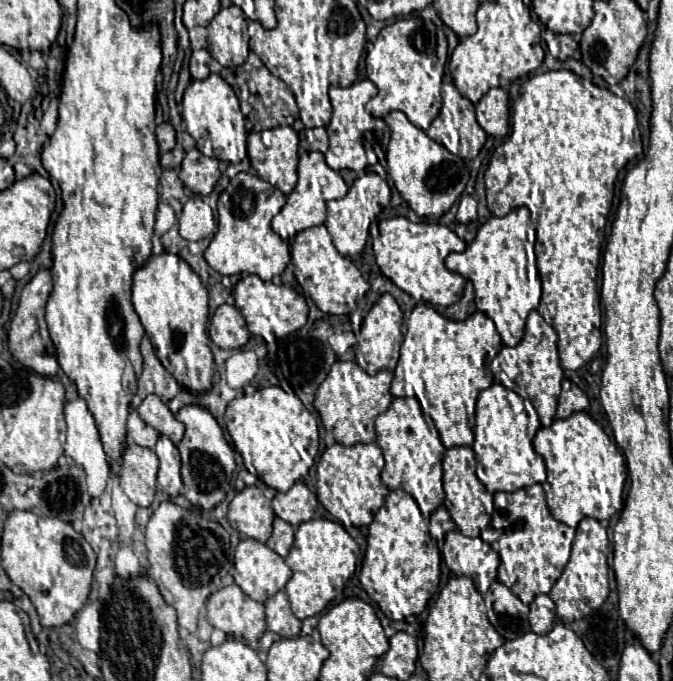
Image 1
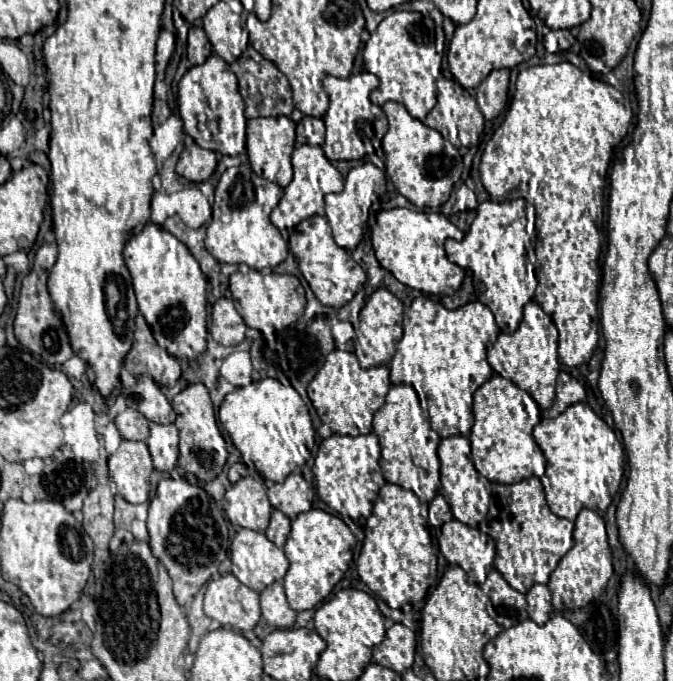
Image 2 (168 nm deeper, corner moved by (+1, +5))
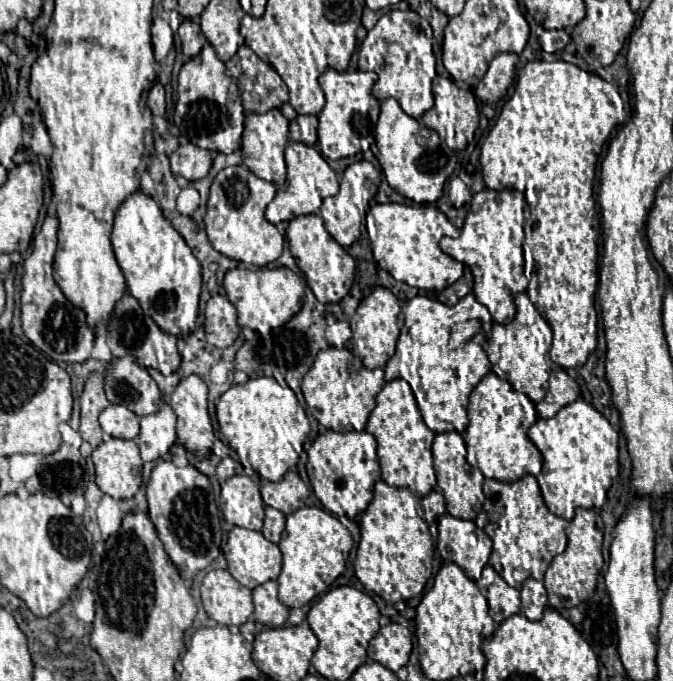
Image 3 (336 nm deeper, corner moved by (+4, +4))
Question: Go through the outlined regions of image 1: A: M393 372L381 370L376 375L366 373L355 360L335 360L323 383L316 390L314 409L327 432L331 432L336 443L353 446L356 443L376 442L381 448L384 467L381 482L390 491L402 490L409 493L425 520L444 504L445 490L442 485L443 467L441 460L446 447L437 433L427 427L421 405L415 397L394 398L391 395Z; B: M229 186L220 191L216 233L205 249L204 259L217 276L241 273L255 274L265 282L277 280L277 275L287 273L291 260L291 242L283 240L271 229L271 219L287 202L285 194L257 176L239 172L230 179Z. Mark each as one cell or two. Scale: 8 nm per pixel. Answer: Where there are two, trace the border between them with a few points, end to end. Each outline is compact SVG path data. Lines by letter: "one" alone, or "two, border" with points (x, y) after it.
A: two, border (393, 397), (390, 405), (374, 419), (373, 428), (376, 441)
B: one

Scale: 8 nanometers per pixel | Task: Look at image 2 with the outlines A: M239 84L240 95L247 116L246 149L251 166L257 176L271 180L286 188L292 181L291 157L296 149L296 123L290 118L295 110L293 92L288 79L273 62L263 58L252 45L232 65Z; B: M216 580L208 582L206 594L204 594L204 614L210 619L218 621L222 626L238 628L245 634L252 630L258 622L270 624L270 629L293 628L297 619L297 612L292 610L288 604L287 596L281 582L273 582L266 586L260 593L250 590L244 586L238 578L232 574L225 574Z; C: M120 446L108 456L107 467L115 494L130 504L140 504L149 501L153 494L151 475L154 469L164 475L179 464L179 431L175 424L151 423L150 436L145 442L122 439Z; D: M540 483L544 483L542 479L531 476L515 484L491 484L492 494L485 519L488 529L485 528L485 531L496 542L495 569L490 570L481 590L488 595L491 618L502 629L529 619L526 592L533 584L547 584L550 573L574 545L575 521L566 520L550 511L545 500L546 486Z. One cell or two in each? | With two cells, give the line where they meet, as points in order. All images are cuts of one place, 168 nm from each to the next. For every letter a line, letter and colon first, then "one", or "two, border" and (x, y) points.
A: two, border (289, 117), (287, 115), (275, 115), (247, 119)
B: two, border (259, 593), (258, 601), (262, 621)
C: two, border (145, 440), (149, 454), (155, 468)
D: two, border (494, 569), (512, 587), (524, 595)

